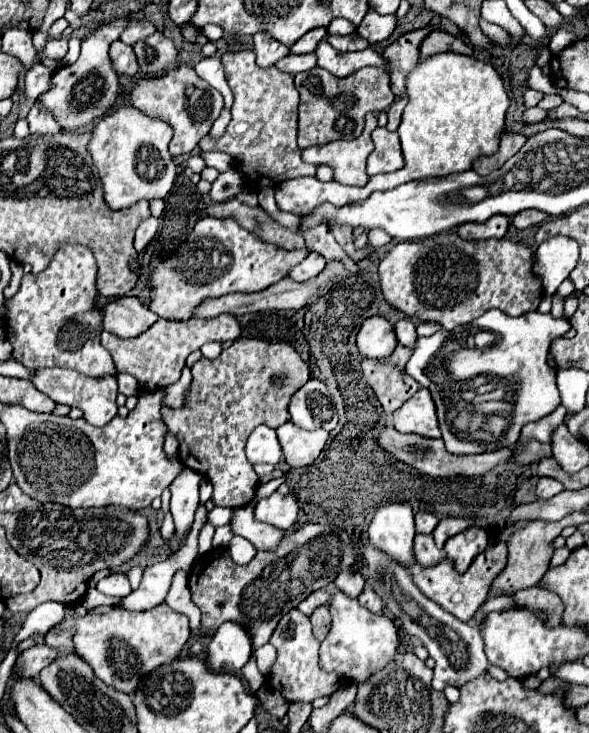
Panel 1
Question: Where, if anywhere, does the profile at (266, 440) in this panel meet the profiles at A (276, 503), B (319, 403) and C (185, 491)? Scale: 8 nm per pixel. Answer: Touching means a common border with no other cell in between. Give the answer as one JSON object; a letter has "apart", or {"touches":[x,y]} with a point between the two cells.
{"A":"apart","B":"apart","C":"apart"}

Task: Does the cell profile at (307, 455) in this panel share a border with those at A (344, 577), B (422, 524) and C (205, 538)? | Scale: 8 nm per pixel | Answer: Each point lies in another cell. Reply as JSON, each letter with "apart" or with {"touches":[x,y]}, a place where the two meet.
{"A":"apart","B":"apart","C":"apart"}

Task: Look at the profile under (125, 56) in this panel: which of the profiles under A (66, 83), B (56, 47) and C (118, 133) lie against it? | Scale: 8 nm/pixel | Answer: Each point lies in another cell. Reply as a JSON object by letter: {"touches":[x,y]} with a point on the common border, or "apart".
{"A":{"touches":[110,58]},"B":"apart","C":"apart"}

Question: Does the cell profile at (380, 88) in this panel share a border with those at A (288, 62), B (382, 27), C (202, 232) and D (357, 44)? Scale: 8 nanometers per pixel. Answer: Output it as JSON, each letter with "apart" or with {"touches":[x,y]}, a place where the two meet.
{"A":{"touches":[305,70]},"B":"apart","C":"apart","D":"apart"}

